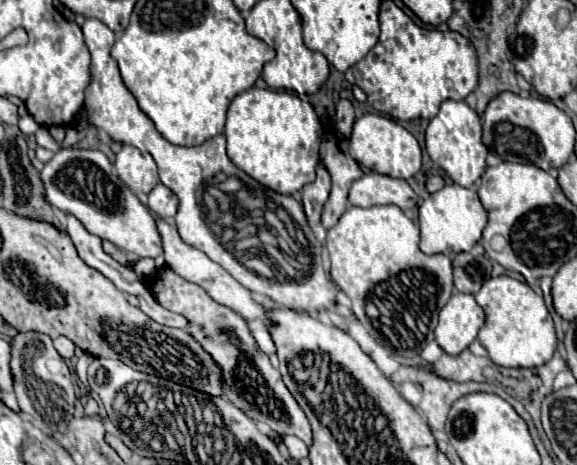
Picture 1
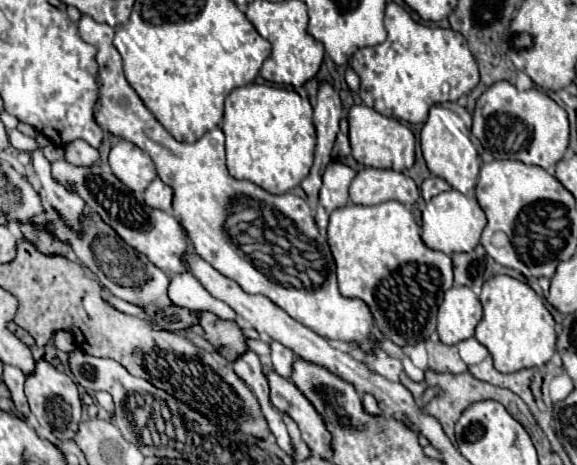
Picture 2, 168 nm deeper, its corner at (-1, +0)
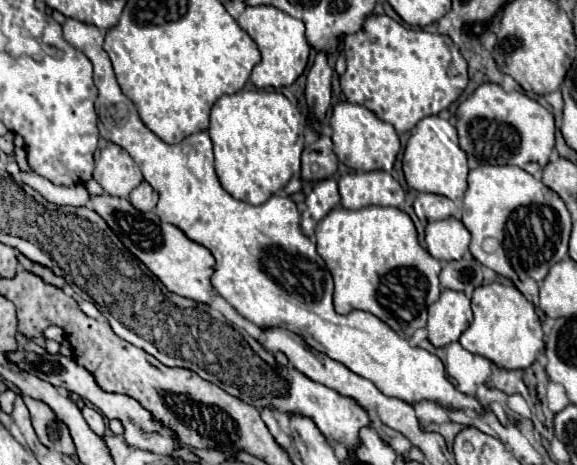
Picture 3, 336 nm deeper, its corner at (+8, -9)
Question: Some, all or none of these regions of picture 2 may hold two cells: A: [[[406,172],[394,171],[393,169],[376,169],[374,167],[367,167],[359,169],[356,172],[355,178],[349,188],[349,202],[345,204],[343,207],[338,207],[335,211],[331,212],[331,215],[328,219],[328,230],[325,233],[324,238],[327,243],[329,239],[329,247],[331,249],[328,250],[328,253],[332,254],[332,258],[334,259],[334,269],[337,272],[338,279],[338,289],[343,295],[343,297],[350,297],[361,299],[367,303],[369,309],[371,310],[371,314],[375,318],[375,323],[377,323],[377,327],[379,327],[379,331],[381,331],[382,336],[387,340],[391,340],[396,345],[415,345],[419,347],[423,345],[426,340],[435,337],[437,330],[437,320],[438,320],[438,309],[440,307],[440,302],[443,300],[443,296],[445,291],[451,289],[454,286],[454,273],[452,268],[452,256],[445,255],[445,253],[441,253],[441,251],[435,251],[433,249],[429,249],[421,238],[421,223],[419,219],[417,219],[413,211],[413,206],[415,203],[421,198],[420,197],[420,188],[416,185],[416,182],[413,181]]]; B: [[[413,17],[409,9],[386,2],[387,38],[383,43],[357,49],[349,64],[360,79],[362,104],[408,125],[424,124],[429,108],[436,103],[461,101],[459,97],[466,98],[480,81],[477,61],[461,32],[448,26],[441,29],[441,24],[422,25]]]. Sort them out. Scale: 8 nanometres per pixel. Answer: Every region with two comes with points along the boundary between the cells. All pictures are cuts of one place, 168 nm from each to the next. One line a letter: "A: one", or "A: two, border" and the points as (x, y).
A: two, border (349, 201), (369, 205), (394, 199), (411, 207)
B: one

